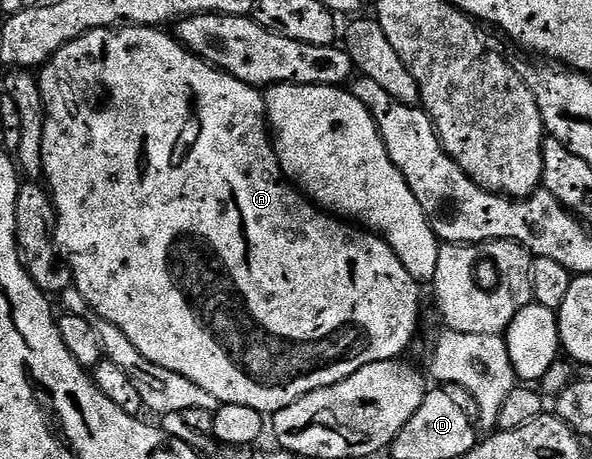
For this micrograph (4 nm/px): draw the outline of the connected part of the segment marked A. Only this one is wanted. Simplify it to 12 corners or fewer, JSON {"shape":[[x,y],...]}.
{"shape":[[159,27],[38,70],[100,321],[280,413],[415,337],[420,282]]}

